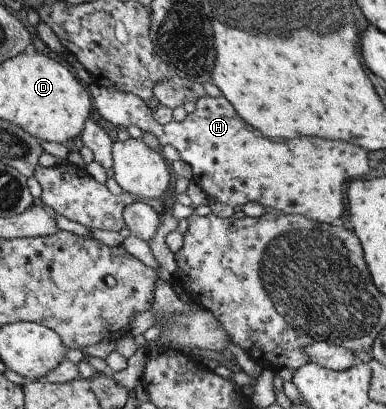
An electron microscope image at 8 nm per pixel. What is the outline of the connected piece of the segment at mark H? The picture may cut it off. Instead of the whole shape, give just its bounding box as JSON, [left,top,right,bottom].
[86,82,369,224]

